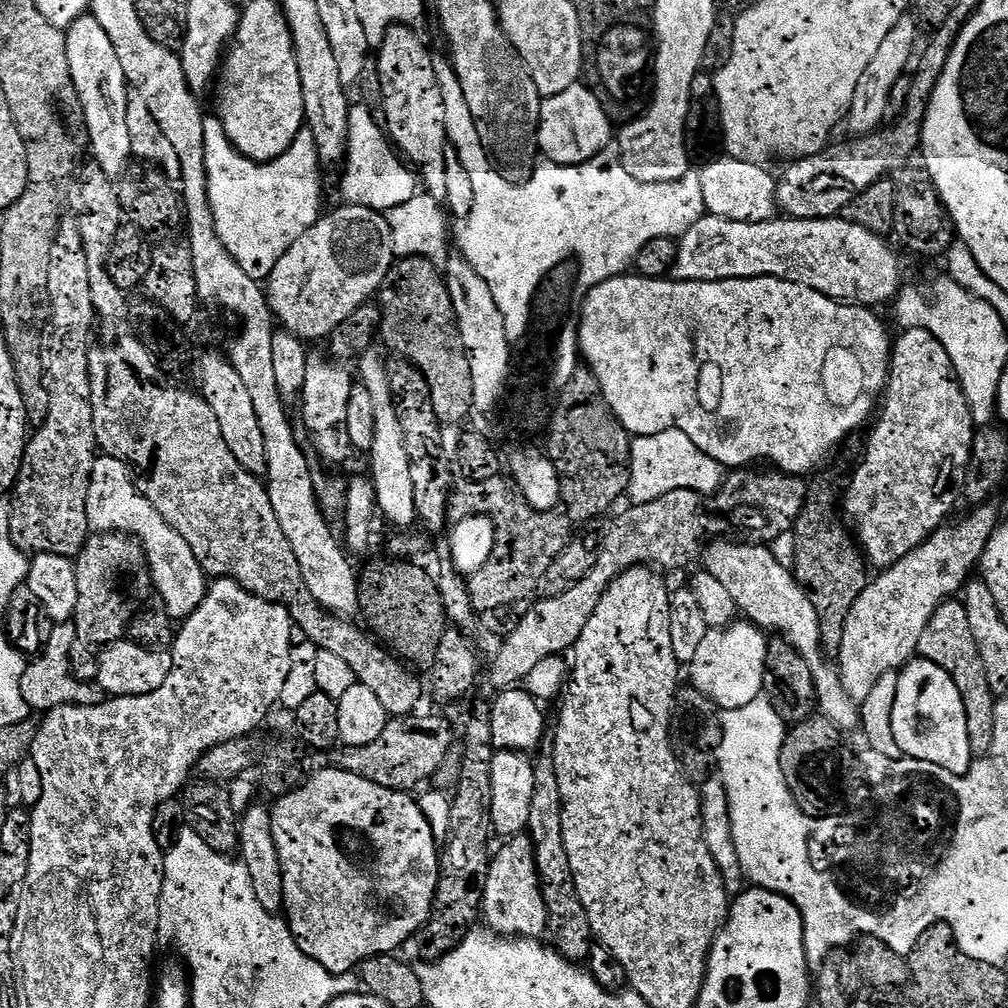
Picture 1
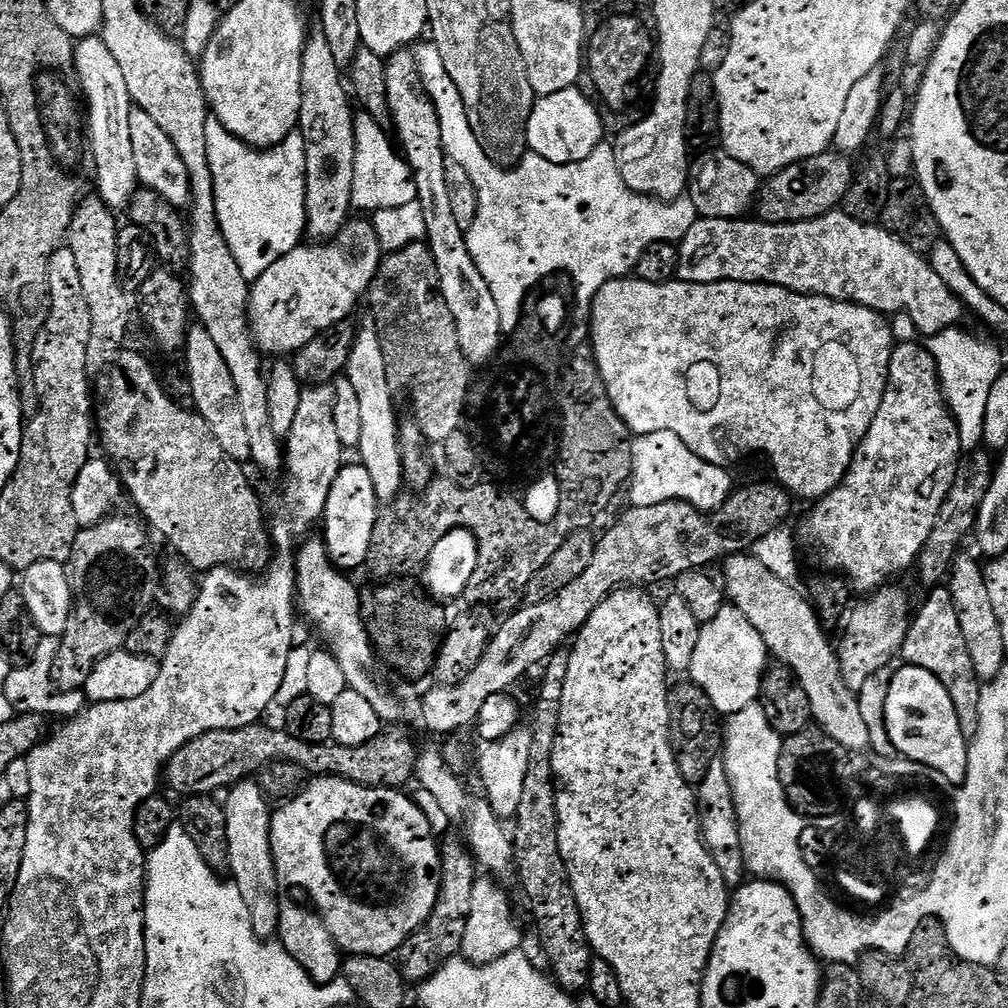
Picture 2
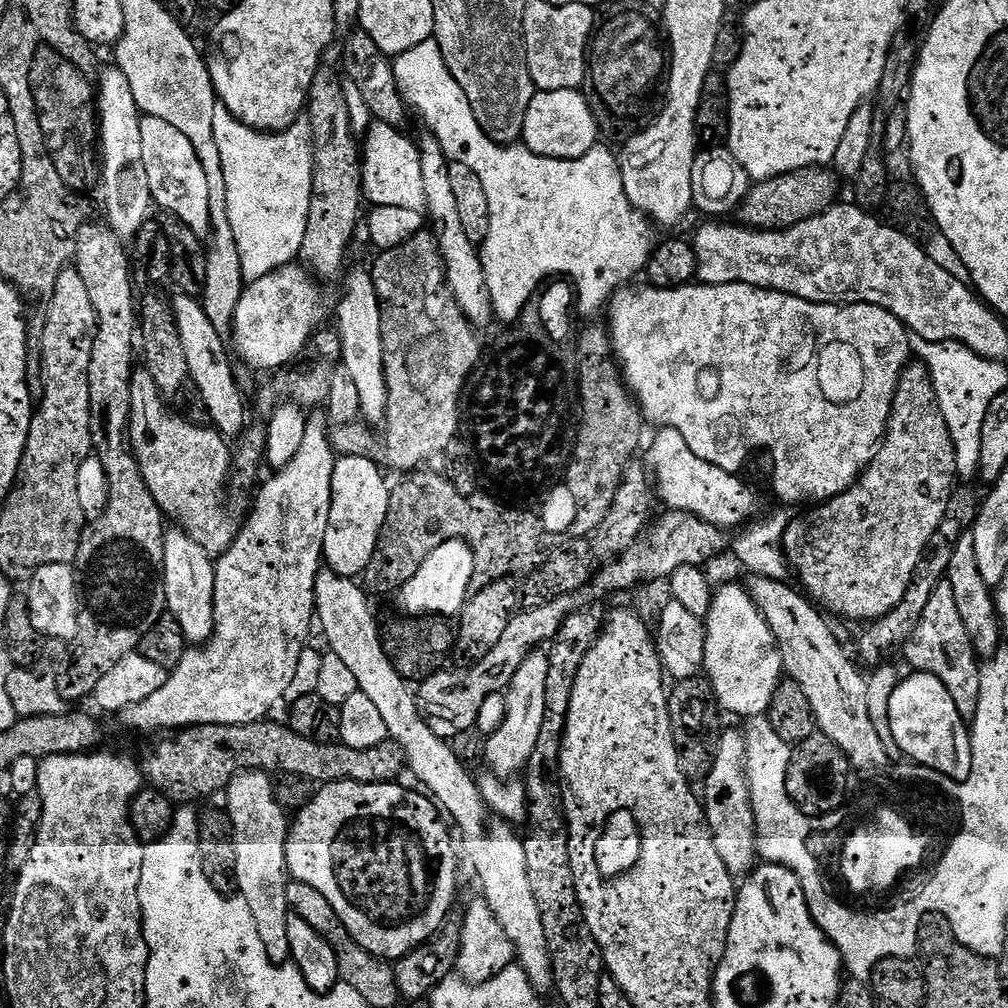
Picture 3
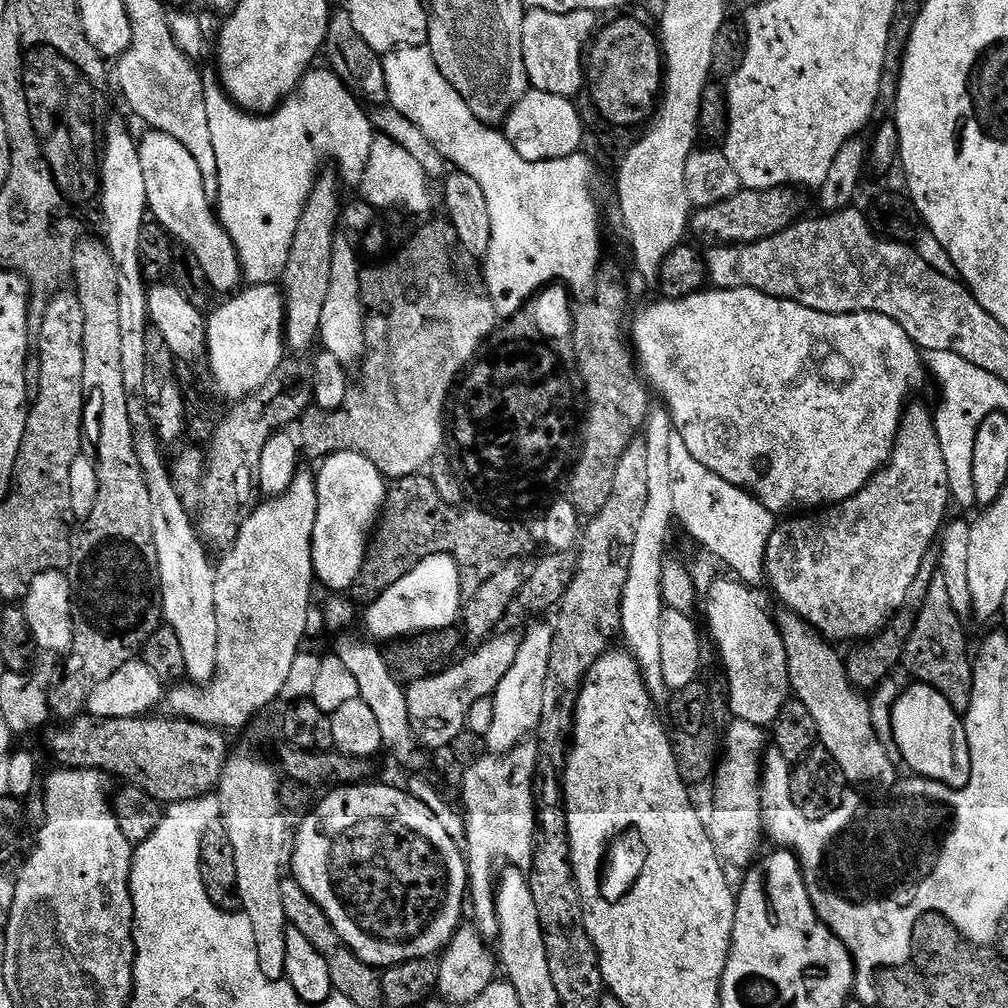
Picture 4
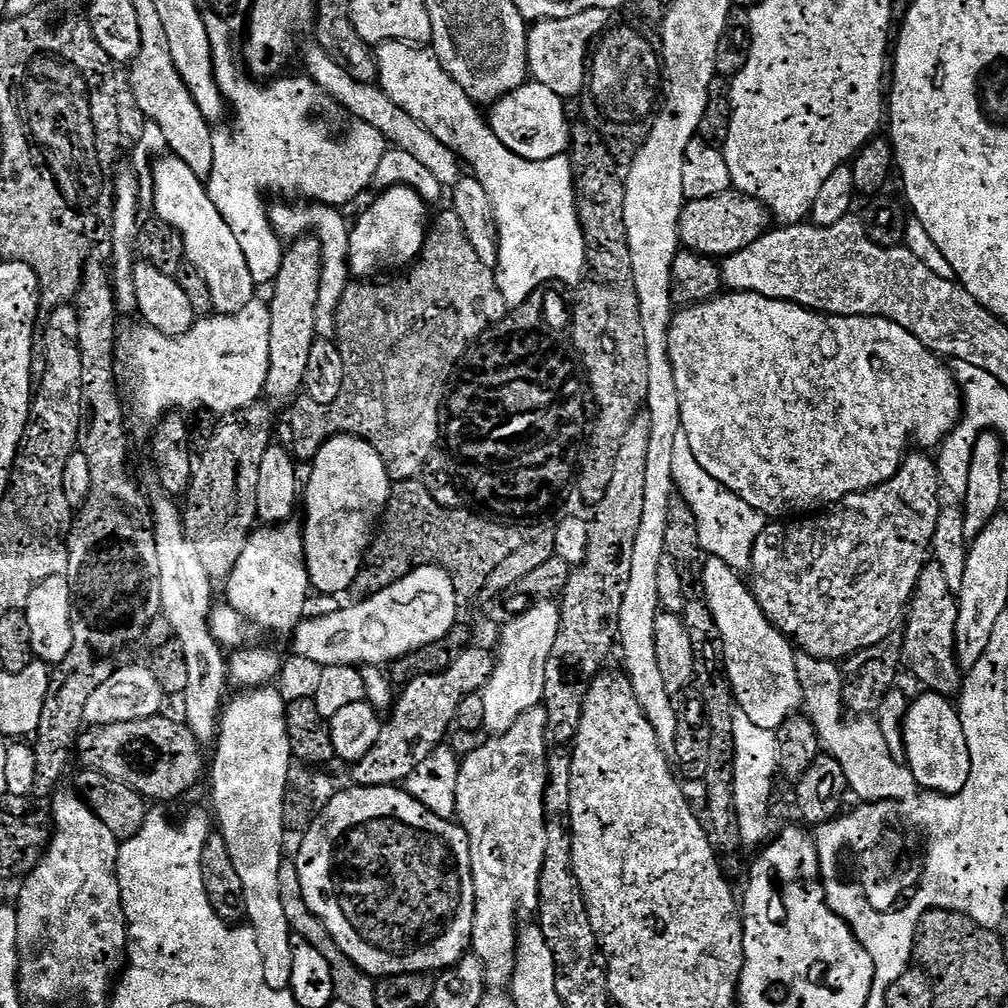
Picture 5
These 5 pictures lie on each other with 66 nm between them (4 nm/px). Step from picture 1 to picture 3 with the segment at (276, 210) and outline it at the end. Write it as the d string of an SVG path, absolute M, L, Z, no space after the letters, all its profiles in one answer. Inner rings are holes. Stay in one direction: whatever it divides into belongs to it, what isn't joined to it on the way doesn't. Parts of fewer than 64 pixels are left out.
M218 104L211 115L211 130L223 175L222 203L238 245L243 278L249 284L293 263L301 250L309 210L306 183L311 175L311 147L306 139L310 126L298 118L283 132L264 133L234 119Z

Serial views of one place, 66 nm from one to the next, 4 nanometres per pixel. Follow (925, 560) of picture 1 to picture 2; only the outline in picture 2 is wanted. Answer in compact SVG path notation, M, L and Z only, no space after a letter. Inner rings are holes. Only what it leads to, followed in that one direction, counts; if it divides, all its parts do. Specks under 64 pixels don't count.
M887 584L879 588L869 598L849 611L846 618L846 632L837 645L837 660L840 673L849 689L859 692L870 676L877 674L901 651L908 636L910 600L907 592L899 584Z

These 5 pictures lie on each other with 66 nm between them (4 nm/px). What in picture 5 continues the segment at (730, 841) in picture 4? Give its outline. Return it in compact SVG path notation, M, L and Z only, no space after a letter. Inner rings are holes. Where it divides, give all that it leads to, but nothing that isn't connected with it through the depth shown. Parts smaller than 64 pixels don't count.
M736 714L734 722L734 762L732 781L734 782L734 810L738 818L740 843L763 845L769 839L768 815L772 812L772 778L778 774L778 742L776 733L754 726L750 718Z

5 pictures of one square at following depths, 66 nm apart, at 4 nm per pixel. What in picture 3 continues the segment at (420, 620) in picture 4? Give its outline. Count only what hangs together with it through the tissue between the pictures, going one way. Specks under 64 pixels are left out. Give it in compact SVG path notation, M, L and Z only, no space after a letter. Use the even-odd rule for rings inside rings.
M463 539L447 540L427 556L413 579L401 587L396 594L402 613L409 617L425 617L431 614L440 618L454 618L468 597L470 582L475 569L475 551Z

